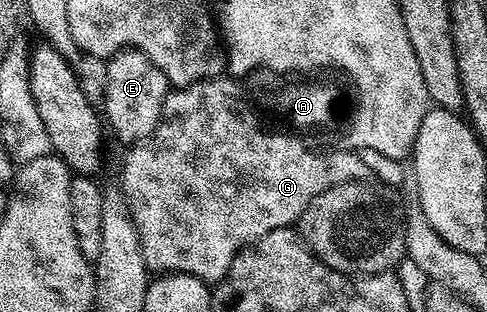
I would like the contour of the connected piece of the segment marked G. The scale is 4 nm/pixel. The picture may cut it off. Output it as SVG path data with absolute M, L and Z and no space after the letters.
M232 76L209 77L205 81L196 81L170 91L165 97L165 102L161 108L161 118L153 134L146 141L141 141L126 152L129 154L126 155L125 162L121 165L119 192L124 197L131 219L137 228L145 266L154 274L186 273L210 283L221 281L227 275L233 257L240 249L259 240L263 235L267 235L267 231L290 228L294 223L300 221L303 211L311 203L311 199L315 199L323 191L348 181L364 182L370 176L366 163L363 163L357 151L351 149L318 151L302 141L301 138L294 137L284 131L272 133L269 129L261 129L260 123L257 122L257 116L259 117L259 113L252 100L246 96L242 86Z

